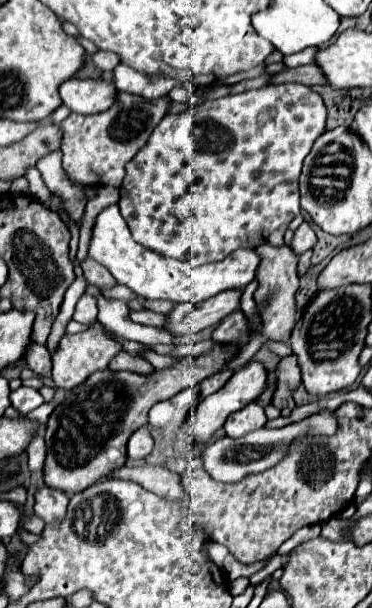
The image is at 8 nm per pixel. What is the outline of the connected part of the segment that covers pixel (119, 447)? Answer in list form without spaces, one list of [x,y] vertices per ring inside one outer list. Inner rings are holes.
[[[237,344],[219,346],[203,356],[183,360],[163,372],[153,372],[151,376],[103,370],[93,374],[81,386],[69,390],[47,422],[47,460],[43,468],[45,484],[71,496],[121,468],[127,460],[127,440],[137,428],[147,424],[149,410],[157,402],[169,400],[183,388],[197,386],[203,378],[221,370],[235,350]]]

